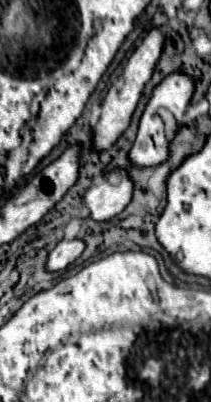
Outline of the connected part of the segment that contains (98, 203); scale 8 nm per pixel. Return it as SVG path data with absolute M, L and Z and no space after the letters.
M125 171L107 173L101 183L91 185L85 191L83 203L89 209L89 217L93 221L109 221L117 213L121 213L131 201L133 183L129 181Z

